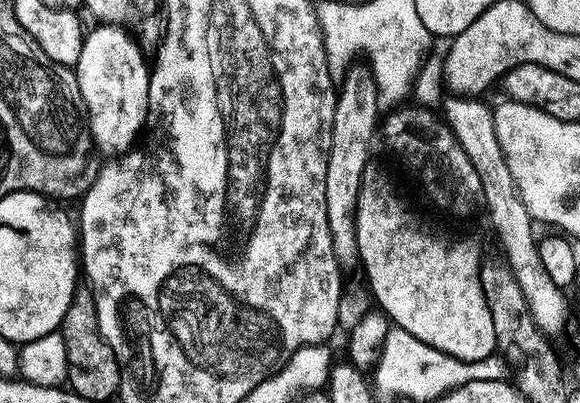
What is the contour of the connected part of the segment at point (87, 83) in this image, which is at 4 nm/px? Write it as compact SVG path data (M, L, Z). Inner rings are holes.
M96 25L84 36L82 57L78 57L74 70L82 101L86 101L93 144L99 150L101 147L105 156L115 157L129 150L144 130L150 63L143 54L140 43L123 26Z

